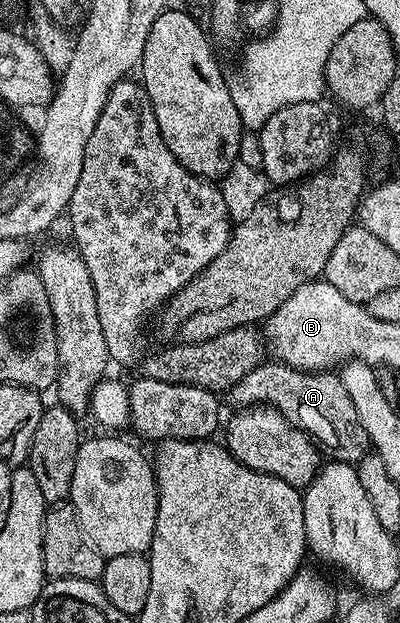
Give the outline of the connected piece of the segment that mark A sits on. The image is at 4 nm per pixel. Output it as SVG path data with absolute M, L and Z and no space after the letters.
M264 361L229 387L228 395L238 409L259 405L275 407L279 415L317 440L325 450L327 447L335 451L341 462L356 465L371 450L370 438L364 433L364 425L360 425L360 417L356 417L352 397L344 389L341 374L333 370L301 371L287 363Z

